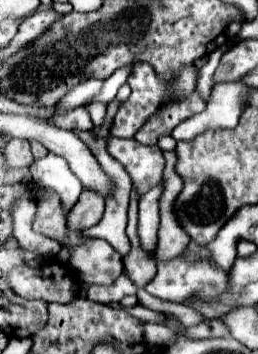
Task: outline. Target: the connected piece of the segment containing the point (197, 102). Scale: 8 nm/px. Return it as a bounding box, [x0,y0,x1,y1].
[134,91,204,145]

